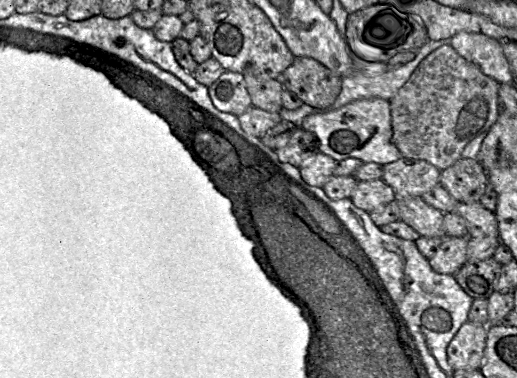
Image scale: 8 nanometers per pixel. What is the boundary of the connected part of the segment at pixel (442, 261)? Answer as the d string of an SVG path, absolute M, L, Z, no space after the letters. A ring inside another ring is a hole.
M442 237L442 243L433 257L428 259L431 268L439 274L454 275L466 262L468 237Z

